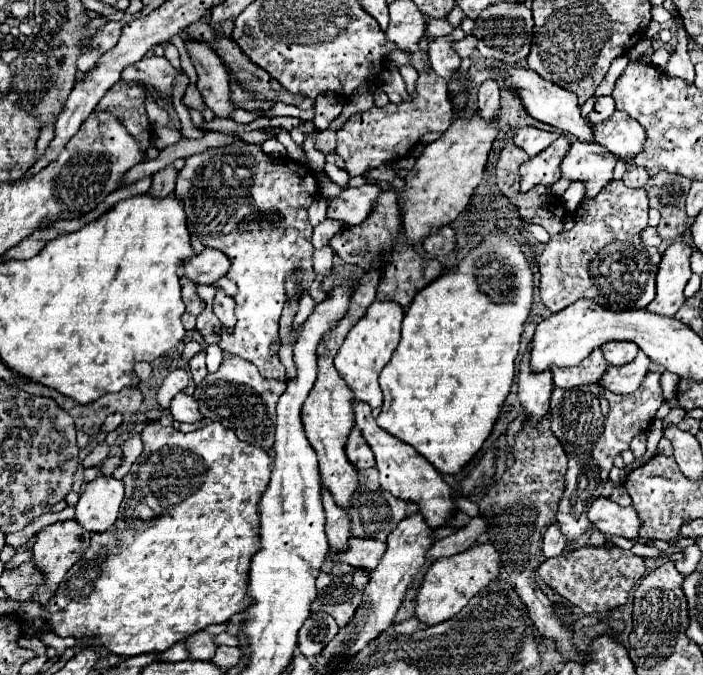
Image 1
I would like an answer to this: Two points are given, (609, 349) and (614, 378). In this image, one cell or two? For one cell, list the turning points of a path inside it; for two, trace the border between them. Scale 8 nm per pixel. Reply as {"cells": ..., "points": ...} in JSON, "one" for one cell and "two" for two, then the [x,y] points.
{"cells":"two","points":[[608,367],[617,367],[630,364],[636,358],[636,355],[639,353],[639,350]]}

